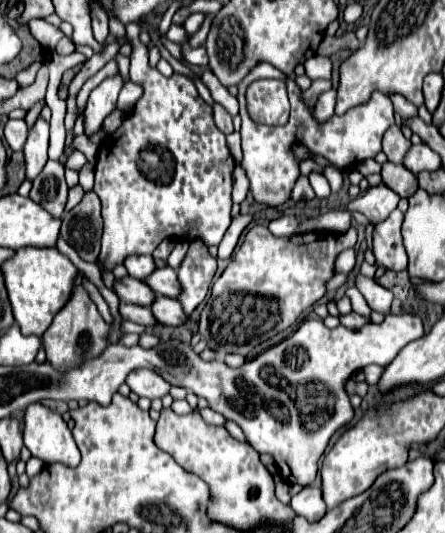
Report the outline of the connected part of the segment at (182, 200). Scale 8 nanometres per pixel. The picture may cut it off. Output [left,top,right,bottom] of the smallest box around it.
[94,22,236,270]

